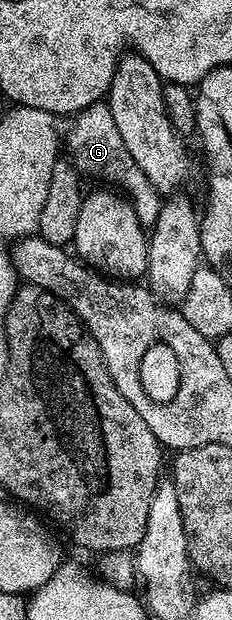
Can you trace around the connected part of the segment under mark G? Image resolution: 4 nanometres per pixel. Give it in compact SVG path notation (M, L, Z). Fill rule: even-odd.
M98 103L88 105L80 113L72 114L69 130L64 130L63 145L69 148L68 160L77 168L82 178L89 177L110 177L116 188L127 198L133 206L139 223L146 227L152 227L159 219L161 210L162 194L147 179L141 168L129 157L125 150L123 139L115 127L115 118L111 116L108 104Z

